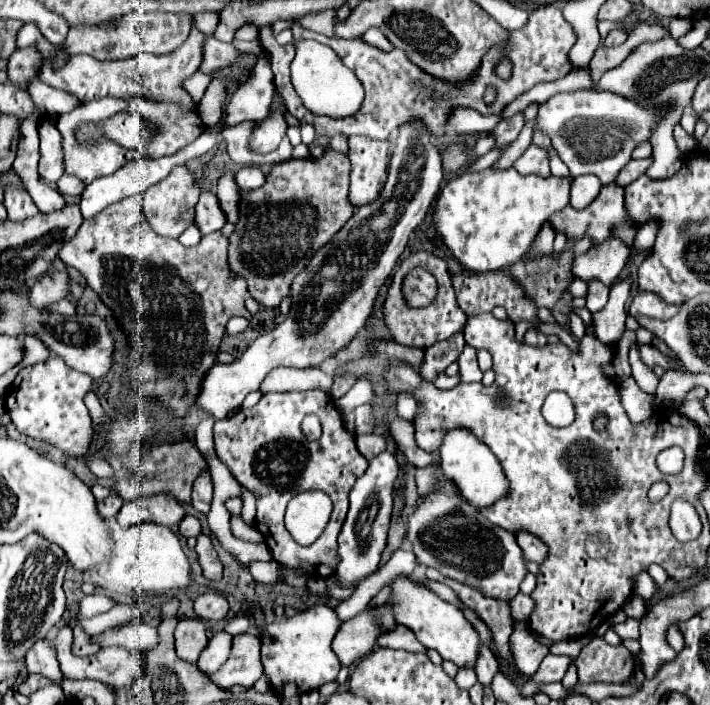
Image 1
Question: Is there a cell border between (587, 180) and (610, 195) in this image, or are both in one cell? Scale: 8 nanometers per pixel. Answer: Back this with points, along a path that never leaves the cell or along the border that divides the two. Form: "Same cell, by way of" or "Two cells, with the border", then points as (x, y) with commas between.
Two cells, with the border (569, 204), (576, 211), (583, 211), (598, 197), (603, 185)

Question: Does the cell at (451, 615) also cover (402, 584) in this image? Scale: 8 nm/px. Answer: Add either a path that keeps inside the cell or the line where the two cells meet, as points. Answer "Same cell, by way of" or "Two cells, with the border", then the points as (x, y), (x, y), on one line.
Same cell, by way of (425, 613)

